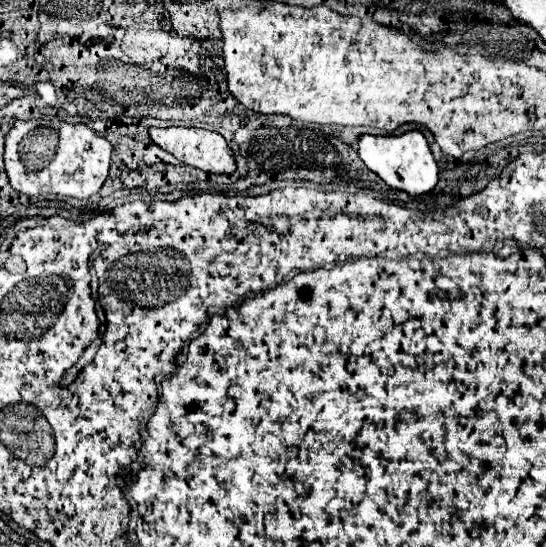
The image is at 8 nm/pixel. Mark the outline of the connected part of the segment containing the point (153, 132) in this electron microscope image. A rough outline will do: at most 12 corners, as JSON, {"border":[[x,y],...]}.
{"border":[[151,128],[151,140],[203,172],[235,172],[227,140],[201,128]]}

